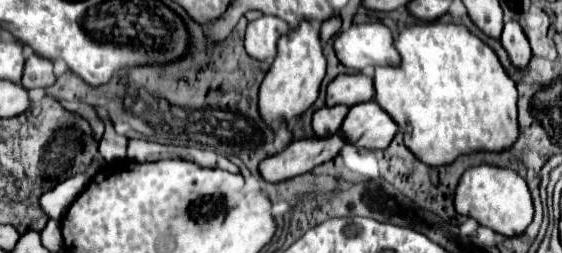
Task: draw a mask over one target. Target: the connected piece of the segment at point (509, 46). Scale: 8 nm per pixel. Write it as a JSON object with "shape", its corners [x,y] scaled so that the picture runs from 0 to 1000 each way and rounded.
{"shape":[[[916,79],[899,95],[891,174],[902,198],[902,213],[909,229],[909,253],[916,269],[934,269],[934,253],[941,253],[941,237],[948,221],[945,190],[941,190],[941,158],[938,158],[938,142],[931,134],[927,103]]]}

